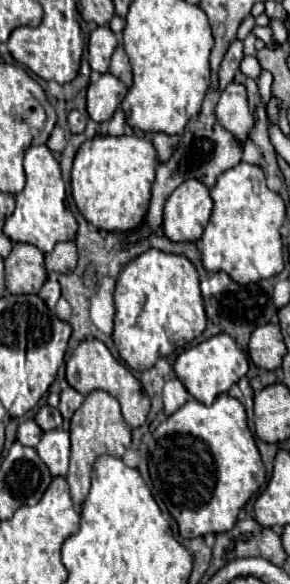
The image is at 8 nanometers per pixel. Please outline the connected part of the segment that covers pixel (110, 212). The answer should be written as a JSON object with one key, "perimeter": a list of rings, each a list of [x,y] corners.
{"perimeter":[[[97,135],[85,141],[73,161],[71,189],[79,213],[97,229],[125,233],[137,229],[149,209],[151,185],[155,181],[157,151],[143,135]]]}

